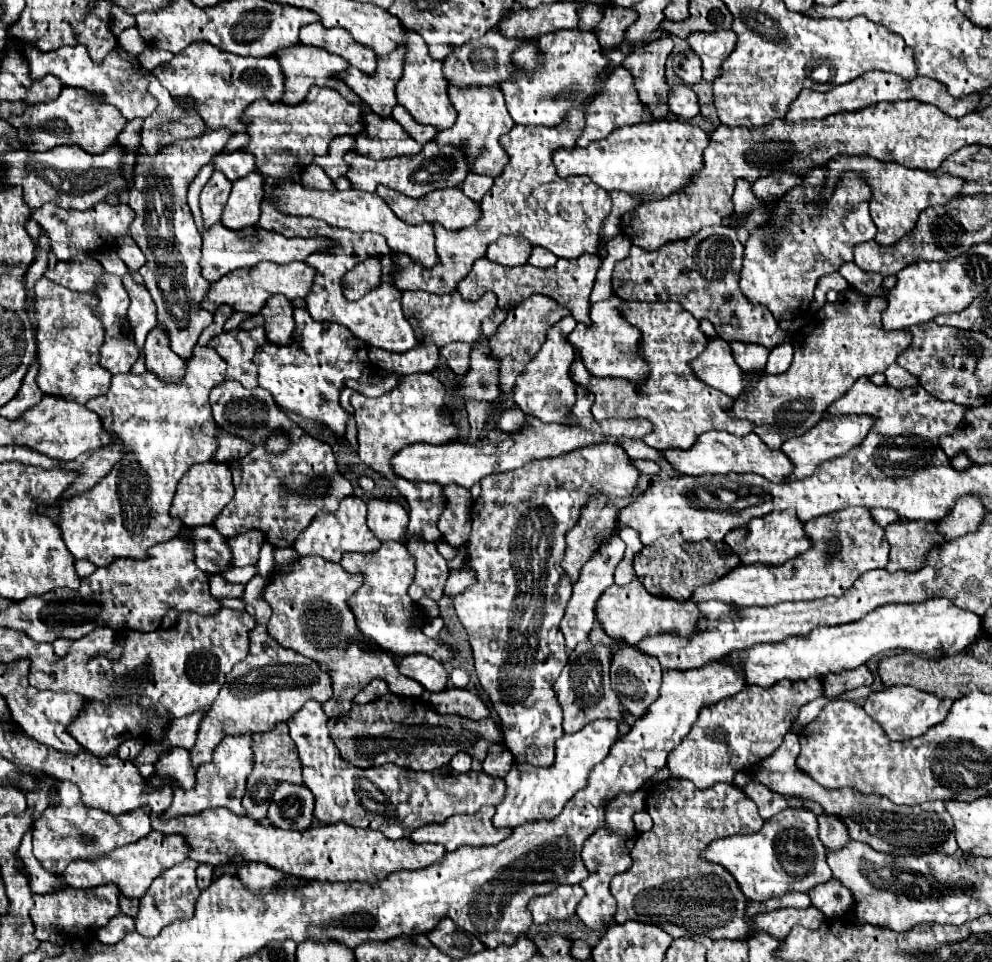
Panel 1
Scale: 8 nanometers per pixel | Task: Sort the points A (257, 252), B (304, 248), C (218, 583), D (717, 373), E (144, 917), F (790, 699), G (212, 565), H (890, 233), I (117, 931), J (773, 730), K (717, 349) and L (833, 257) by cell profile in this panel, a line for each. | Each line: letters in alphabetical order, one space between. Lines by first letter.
A B
C
D K
E
F J
G
H
I
L

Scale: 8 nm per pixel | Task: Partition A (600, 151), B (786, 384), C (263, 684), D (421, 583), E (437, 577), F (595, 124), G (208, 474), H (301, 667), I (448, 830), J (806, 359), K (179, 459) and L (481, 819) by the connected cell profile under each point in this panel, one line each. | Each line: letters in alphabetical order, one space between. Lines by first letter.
A
B J
C H
D E
F
G
I L
K

